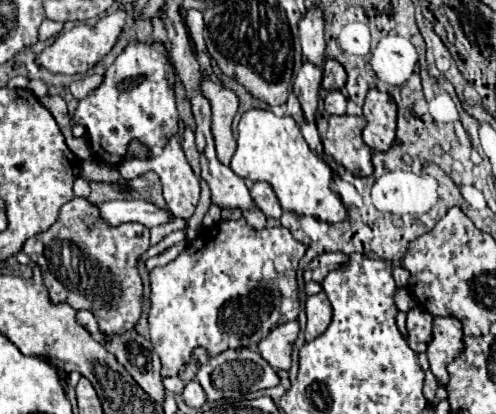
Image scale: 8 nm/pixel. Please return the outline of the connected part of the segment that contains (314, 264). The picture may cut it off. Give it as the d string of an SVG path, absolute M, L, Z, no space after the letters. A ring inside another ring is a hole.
M330 252L330 254L320 254L320 256L316 256L306 268L304 268L304 282L310 282L310 280L314 280L314 282L318 282L318 284L322 284L322 280L326 278L326 274L330 272L330 270L336 270L338 266L342 266L342 264L346 264L348 262L348 256L344 256L342 252Z

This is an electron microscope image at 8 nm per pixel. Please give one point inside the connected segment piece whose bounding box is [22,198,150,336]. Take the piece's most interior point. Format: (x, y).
(94, 267)

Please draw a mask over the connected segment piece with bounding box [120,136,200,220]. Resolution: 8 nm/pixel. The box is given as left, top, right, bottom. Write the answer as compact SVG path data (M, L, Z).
M170 136L168 144L162 148L162 154L154 156L152 160L124 160L120 164L120 176L124 180L134 180L138 176L144 176L146 172L156 172L162 180L162 190L164 190L164 200L170 208L170 212L176 216L176 218L182 218L182 220L190 220L192 214L194 214L194 208L198 204L198 198L200 198L200 178L192 172L184 152L182 152L182 146L180 146L180 138L178 136Z

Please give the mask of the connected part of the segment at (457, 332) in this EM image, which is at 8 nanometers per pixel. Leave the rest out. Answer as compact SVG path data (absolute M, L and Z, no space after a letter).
M454 316L434 318L432 340L428 344L428 362L438 384L448 384L446 364L450 364L462 352L462 324Z

